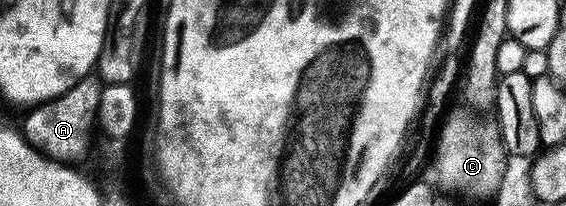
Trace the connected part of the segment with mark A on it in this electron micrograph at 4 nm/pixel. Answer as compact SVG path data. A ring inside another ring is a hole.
M90 75L57 98L34 106L25 119L24 127L21 127L24 139L32 148L56 163L76 164L75 161L81 160L89 149L91 129L94 130L98 116L102 88L100 80Z

